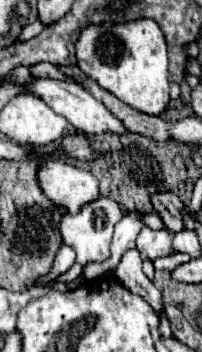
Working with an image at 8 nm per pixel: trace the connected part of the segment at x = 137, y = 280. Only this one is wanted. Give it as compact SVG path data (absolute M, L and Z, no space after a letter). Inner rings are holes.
M136 248L124 252L114 276L118 278L118 282L124 288L130 288L130 292L140 294L154 310L162 310L164 308L160 290L142 272L142 258L140 258L140 252Z

